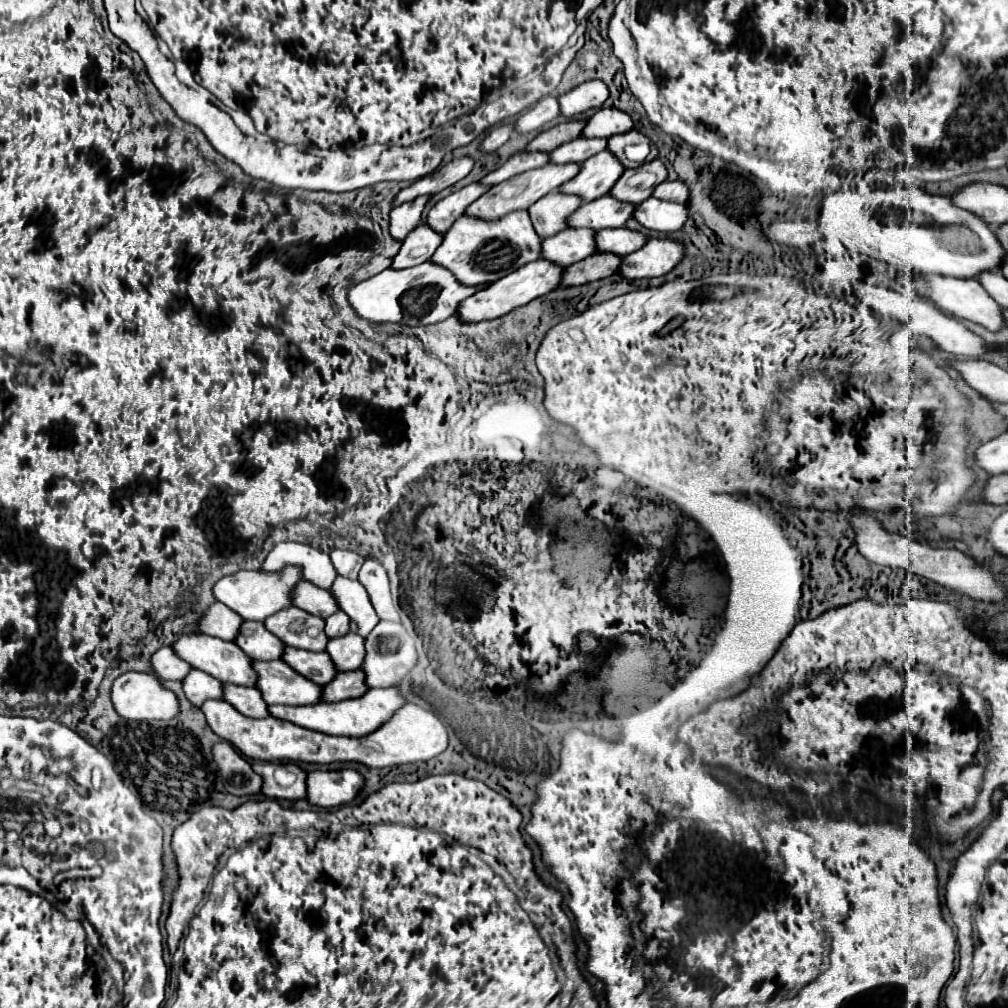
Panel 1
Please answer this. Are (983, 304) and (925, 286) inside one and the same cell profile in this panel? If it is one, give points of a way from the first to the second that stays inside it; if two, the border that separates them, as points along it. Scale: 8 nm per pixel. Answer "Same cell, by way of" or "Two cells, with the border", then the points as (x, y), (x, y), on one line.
Same cell, by way of (955, 289)

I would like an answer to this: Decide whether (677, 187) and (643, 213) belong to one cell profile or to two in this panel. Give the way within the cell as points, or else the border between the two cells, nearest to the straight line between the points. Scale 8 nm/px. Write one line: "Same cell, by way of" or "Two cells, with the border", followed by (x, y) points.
Two cells, with the border (652, 196), (659, 198), (661, 201), (670, 201), (673, 203), (680, 203), (686, 205)

